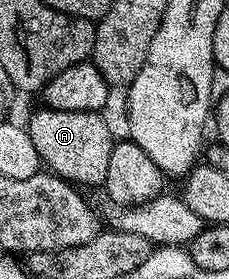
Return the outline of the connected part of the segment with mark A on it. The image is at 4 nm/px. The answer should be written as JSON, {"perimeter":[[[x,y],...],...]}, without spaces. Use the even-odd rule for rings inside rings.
{"perimeter":[[[39,106],[25,120],[25,127],[29,138],[33,138],[33,146],[37,146],[37,154],[46,171],[72,185],[88,184],[98,189],[105,182],[105,174],[109,171],[109,154],[113,154],[113,146],[117,143],[116,137],[111,137],[111,128],[105,117],[97,112],[53,110]]]}

